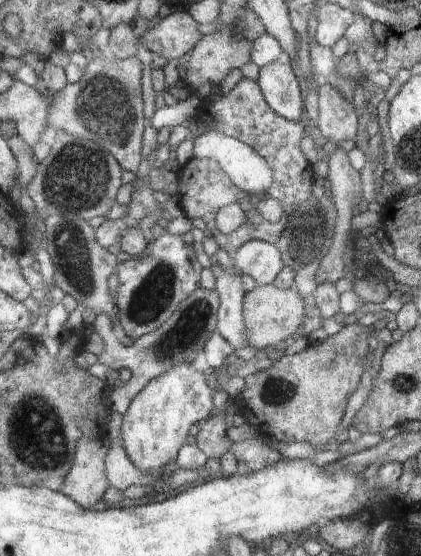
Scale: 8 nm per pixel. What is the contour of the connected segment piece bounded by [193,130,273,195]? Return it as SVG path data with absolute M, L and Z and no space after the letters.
M206 131L198 136L194 143L194 157L198 159L214 160L222 171L230 178L230 181L243 192L250 195L260 195L271 186L272 174L268 163L264 161L248 144L240 140L225 136L220 132Z

